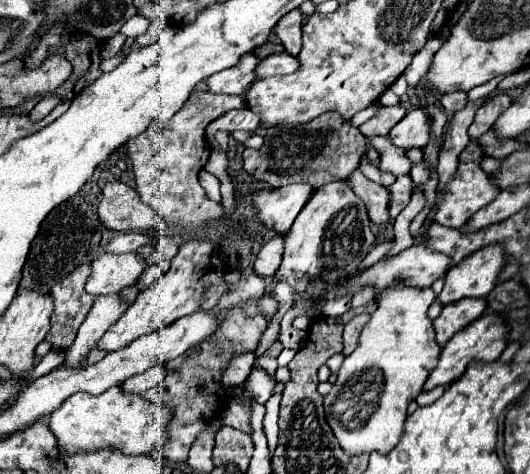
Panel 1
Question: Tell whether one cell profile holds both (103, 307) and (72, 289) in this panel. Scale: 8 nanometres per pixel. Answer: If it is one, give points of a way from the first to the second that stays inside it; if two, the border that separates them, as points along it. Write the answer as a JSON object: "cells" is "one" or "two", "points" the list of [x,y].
{"cells":"two","points":[[65,349],[72,347],[82,322],[84,322],[90,308],[92,308],[95,297]]}

